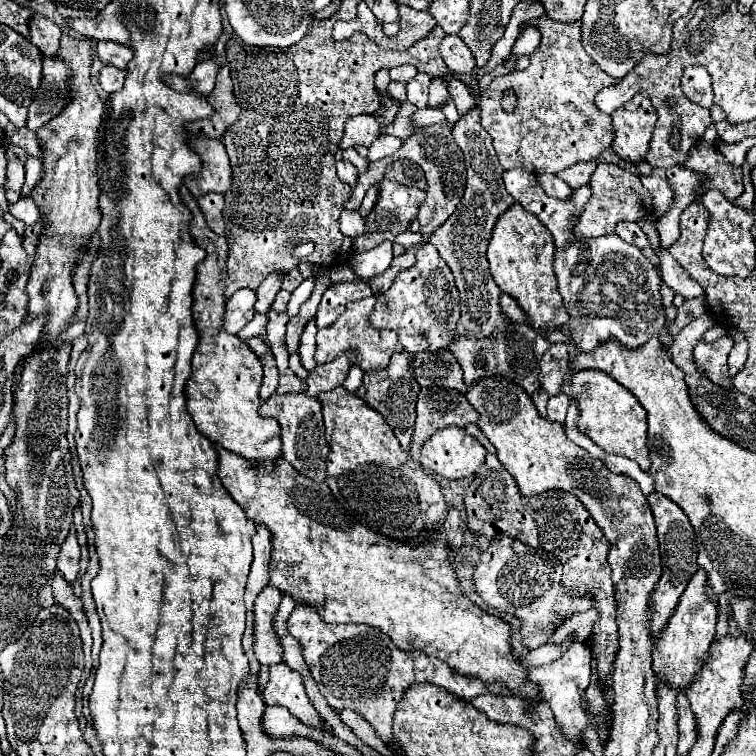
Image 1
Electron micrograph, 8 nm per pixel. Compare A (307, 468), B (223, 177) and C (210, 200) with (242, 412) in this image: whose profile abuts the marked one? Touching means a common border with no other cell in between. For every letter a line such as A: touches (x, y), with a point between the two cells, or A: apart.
A: touches (277, 422)
B: touches (189, 191)
C: touches (205, 220)

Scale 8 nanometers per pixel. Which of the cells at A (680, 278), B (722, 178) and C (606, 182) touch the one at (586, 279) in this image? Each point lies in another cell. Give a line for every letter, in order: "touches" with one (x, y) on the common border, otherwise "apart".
A: touches (660, 274)
B: apart
C: touches (593, 237)

